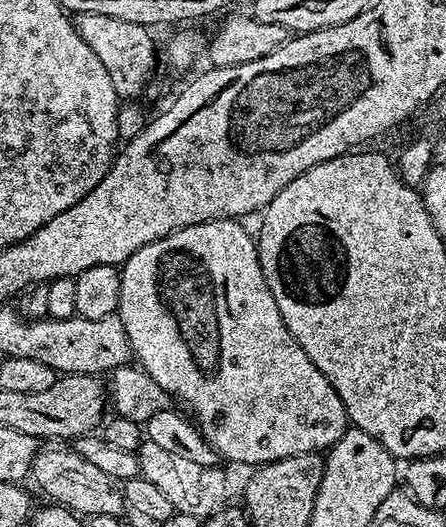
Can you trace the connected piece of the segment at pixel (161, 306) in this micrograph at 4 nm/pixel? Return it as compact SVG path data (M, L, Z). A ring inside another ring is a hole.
M211 219L208 223L183 227L171 235L165 236L164 239L158 239L137 249L137 253L133 253L133 257L129 257L121 264L119 272L121 297L117 314L119 320L125 325L131 354L137 360L138 366L143 368L143 372L149 377L153 377L153 381L157 381L157 385L161 385L161 389L165 389L171 394L172 400L184 399L195 410L194 422L197 424L199 432L209 441L216 456L223 458L224 455L231 463L262 465L310 451L326 452L334 447L341 436L347 434L349 430L347 410L341 397L337 397L337 389L333 389L333 385L321 373L321 369L317 369L317 365L313 365L313 361L309 361L305 349L301 349L301 345L297 345L293 333L289 333L289 329L277 309L277 301L273 301L273 293L265 281L265 273L259 264L256 236L252 232L250 235L239 223L242 222L235 219Z

